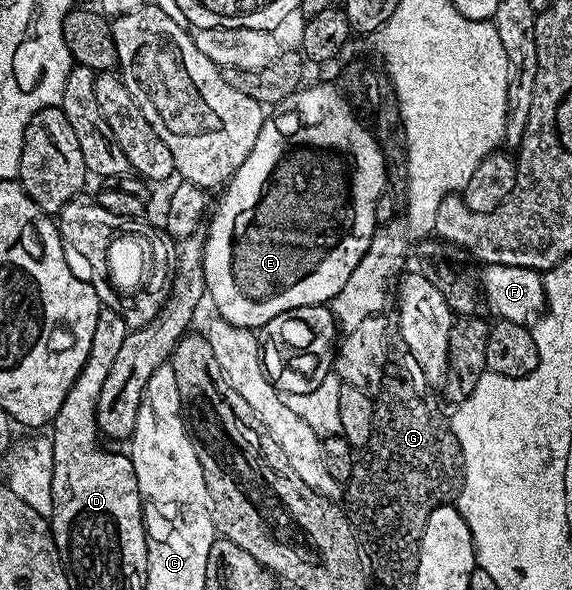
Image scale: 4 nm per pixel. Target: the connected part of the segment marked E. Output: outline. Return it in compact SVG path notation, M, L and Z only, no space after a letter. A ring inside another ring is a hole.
M335 83L312 84L301 87L299 92L285 100L276 117L265 119L262 130L254 142L254 150L238 166L238 170L232 175L231 180L227 181L223 189L224 197L220 200L220 205L211 213L210 219L206 224L206 235L204 237L204 274L206 276L206 296L216 307L215 312L221 319L230 322L236 328L251 328L253 330L263 329L278 314L289 312L302 306L311 304L327 305L346 284L354 268L362 260L367 247L370 246L371 238L378 227L376 223L376 203L378 198L389 187L388 166L384 158L384 152L380 148L380 143L376 141L373 129L368 128L363 119L354 111L351 104L342 95Z

